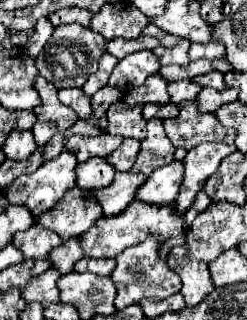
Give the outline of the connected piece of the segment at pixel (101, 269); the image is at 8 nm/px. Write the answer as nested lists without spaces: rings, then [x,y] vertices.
[[[82,258],[80,262],[76,262],[74,270],[76,272],[92,272],[98,276],[110,276],[110,272],[114,270],[116,260],[114,258]]]

